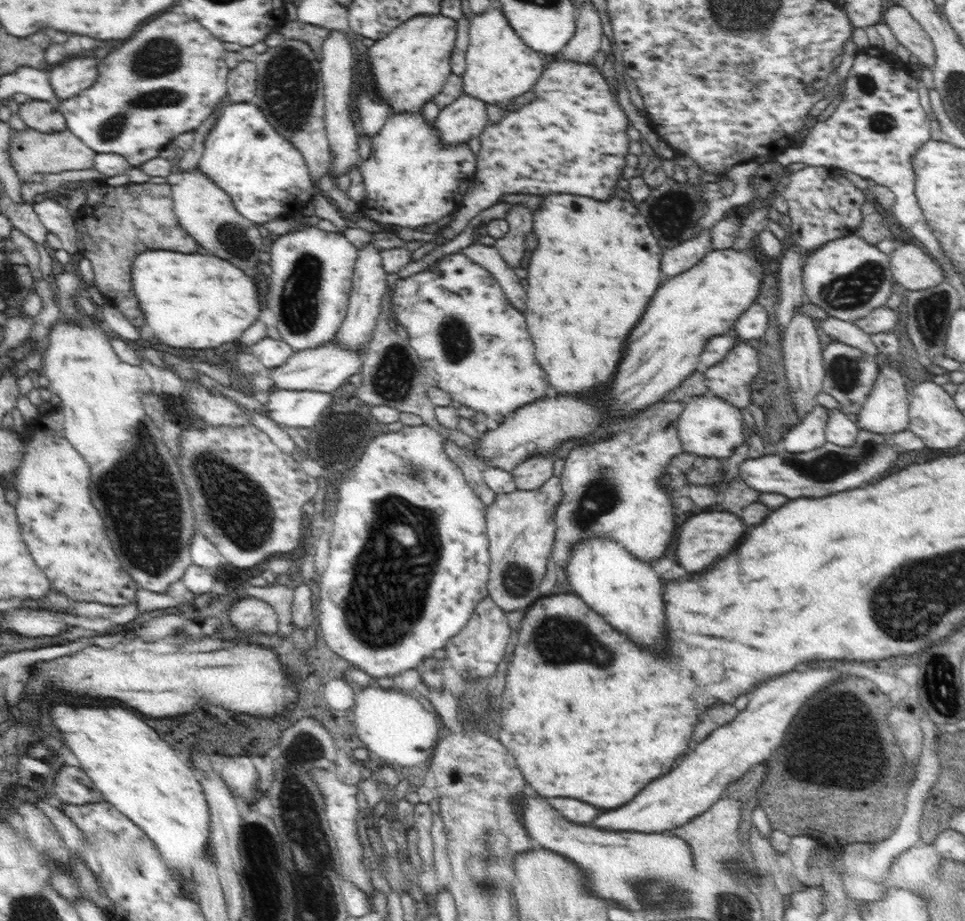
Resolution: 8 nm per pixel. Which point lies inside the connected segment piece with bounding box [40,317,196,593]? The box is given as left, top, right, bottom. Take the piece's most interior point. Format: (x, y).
(102, 397)

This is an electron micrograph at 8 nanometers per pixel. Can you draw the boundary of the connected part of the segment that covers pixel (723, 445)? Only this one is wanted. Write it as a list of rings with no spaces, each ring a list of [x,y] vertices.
[[[716,396],[693,397],[684,404],[677,426],[683,452],[701,456],[702,458],[724,458],[729,459],[734,454],[734,449],[744,442],[743,418],[740,409],[735,408],[726,400],[721,400]]]

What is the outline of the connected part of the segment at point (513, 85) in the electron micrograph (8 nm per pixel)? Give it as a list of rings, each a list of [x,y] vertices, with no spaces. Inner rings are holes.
[[[493,8],[470,20],[469,45],[465,54],[467,67],[463,77],[463,94],[486,104],[504,107],[516,96],[534,88],[544,70],[544,58],[516,34],[501,9]]]

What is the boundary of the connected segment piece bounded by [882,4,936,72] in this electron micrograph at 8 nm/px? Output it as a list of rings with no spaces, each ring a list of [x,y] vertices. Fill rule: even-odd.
[[[898,4],[890,6],[884,12],[882,22],[887,24],[899,44],[918,57],[919,63],[914,67],[915,72],[924,66],[932,70],[936,60],[932,39],[906,8]]]

